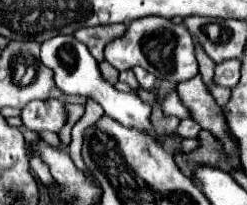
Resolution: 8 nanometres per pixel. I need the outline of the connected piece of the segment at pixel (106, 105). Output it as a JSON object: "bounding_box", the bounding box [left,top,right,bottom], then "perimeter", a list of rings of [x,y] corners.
{"bounding_box":[41,35,157,137],"perimeter":[[[57,35],[49,41],[45,41],[41,45],[41,63],[55,73],[55,85],[61,89],[61,93],[81,95],[85,99],[93,99],[95,103],[99,103],[103,107],[105,115],[117,119],[125,127],[143,129],[143,131],[149,131],[153,137],[157,137],[155,129],[149,121],[151,107],[147,103],[143,103],[135,93],[121,93],[111,83],[107,83],[99,71],[95,57],[89,53],[87,45],[77,41],[73,35]]]}

